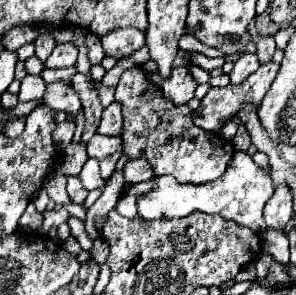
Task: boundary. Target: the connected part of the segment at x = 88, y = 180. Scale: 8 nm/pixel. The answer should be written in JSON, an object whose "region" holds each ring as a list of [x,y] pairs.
{"region":[[[87,159],[87,163],[85,163],[79,179],[83,181],[83,187],[87,191],[91,191],[91,189],[103,189],[105,187],[105,181],[101,179],[100,166],[97,159]]]}

